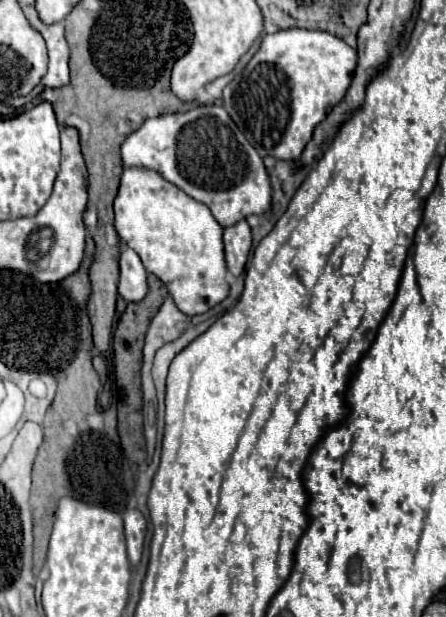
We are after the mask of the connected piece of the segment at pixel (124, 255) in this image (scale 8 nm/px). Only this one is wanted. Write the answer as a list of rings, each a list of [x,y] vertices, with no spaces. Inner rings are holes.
[[[122,244],[120,252],[120,282],[118,294],[126,302],[140,302],[148,292],[146,286],[146,268],[142,266],[138,254]]]

